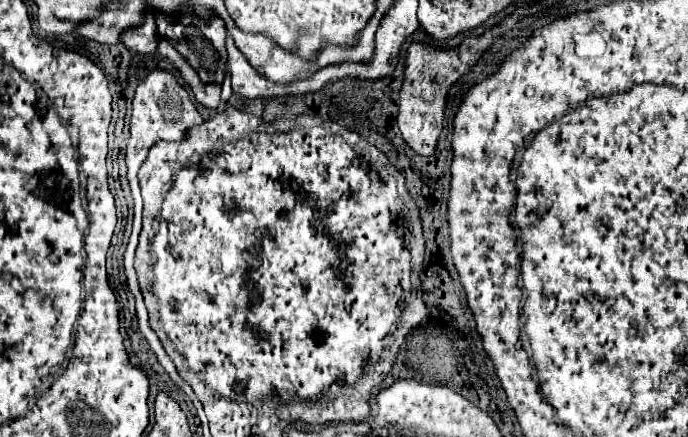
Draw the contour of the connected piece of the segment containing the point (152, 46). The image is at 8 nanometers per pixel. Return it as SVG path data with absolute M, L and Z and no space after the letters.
M148 15L148 21L144 21L144 25L140 29L134 29L132 33L124 33L122 43L130 53L138 53L138 55L156 53L158 33L156 33L156 25L154 25L154 15Z

